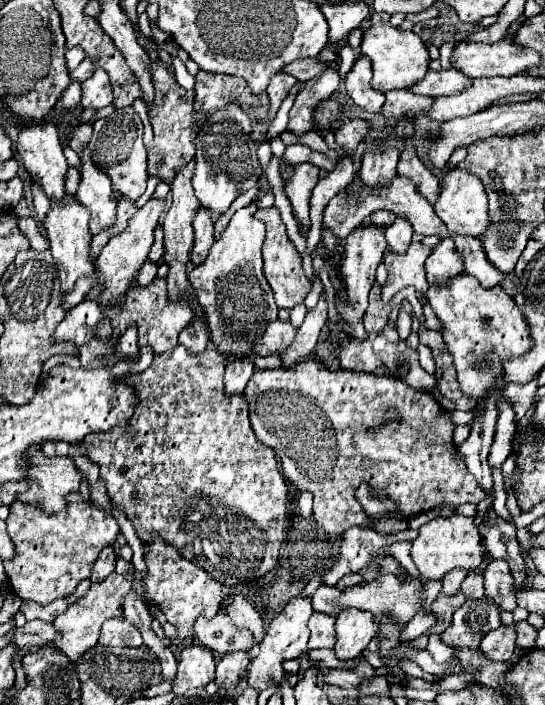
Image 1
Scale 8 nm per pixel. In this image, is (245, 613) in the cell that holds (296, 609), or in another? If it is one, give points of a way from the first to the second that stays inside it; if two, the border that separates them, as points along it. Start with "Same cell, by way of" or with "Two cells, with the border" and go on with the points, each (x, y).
Two cells, with the border (254, 645), (259, 645), (263, 641), (264, 635), (266, 634), (267, 624)

